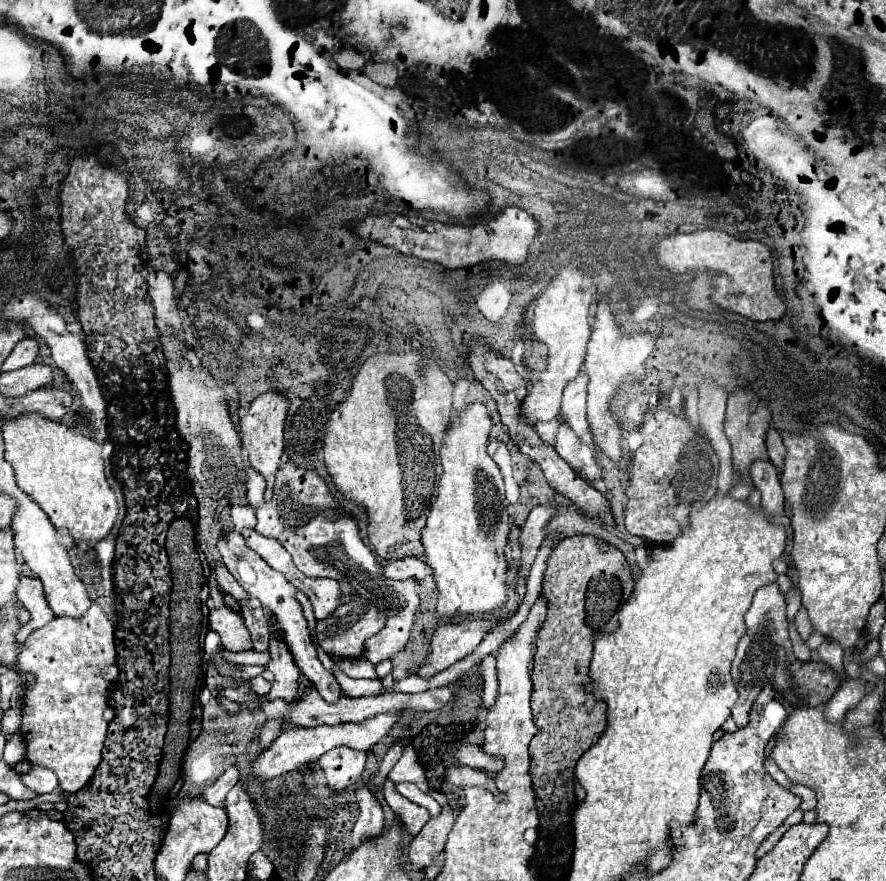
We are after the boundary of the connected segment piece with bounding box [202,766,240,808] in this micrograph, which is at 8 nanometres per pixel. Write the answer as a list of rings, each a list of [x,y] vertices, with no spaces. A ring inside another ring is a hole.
[[[230,766],[212,786],[208,786],[202,794],[202,800],[206,800],[212,806],[222,806],[226,802],[226,794],[236,786],[240,774],[238,774],[238,766]]]

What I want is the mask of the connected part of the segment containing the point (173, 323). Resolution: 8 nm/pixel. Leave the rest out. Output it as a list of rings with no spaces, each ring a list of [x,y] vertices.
[[[150,272],[148,276],[150,284],[150,298],[152,306],[156,312],[156,326],[162,332],[164,328],[174,328],[176,336],[182,338],[182,328],[180,328],[180,314],[178,314],[178,304],[174,300],[174,286],[172,286],[172,276],[166,272]]]

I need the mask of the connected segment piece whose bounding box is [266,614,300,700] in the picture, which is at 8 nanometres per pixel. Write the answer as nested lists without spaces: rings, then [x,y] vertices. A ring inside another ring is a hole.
[[[266,614],[268,618],[268,628],[270,628],[270,662],[266,664],[268,670],[274,672],[274,682],[272,690],[268,692],[268,698],[284,698],[284,700],[294,700],[298,692],[298,668],[294,666],[294,658],[290,656],[290,650],[286,648],[286,640],[282,636],[282,628],[274,616]]]

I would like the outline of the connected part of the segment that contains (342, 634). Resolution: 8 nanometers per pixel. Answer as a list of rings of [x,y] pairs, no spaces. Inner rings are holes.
[[[366,598],[350,600],[350,602],[340,604],[336,608],[336,612],[330,614],[328,618],[316,620],[316,640],[318,642],[312,640],[312,644],[336,658],[356,658],[358,654],[362,654],[364,640],[370,638],[372,634],[376,634],[382,626],[384,626],[382,614],[378,612],[378,608],[372,602],[368,602]]]

